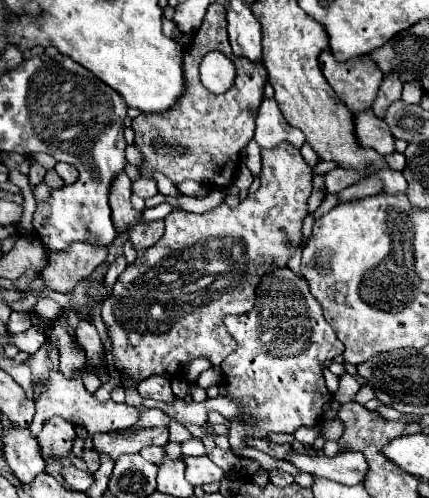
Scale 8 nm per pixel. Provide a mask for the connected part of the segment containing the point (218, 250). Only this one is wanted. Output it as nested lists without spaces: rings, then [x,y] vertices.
[[[278,144],[278,148],[262,148],[262,184],[258,192],[240,202],[240,206],[228,208],[226,204],[220,204],[204,214],[184,210],[170,212],[164,218],[164,236],[154,246],[138,252],[136,262],[120,274],[112,288],[112,296],[102,304],[102,320],[112,338],[116,368],[136,380],[144,380],[152,374],[166,378],[182,376],[186,362],[198,356],[210,358],[214,366],[220,364],[236,348],[222,318],[226,314],[244,314],[252,308],[260,276],[274,260],[278,266],[288,264],[290,250],[286,244],[300,244],[302,240],[302,222],[308,216],[306,200],[310,192],[312,168],[292,144]]]

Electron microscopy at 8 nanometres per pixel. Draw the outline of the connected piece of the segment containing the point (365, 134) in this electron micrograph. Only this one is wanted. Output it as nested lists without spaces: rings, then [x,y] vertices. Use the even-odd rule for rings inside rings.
[[[372,110],[356,114],[356,136],[362,146],[374,148],[382,156],[396,152],[396,148],[394,148],[396,138],[392,136],[388,124],[384,120],[376,118]]]

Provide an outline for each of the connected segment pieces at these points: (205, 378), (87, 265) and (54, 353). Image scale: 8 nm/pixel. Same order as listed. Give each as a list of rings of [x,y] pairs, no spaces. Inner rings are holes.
[[[210,368],[200,374],[200,378],[196,380],[196,384],[203,389],[207,389],[212,385],[218,384],[220,378],[218,373],[216,373],[213,368]]]
[[[78,242],[70,244],[66,252],[52,252],[50,264],[42,270],[42,278],[48,282],[48,290],[72,292],[76,282],[88,278],[98,266],[106,262],[108,246],[94,248],[94,244]]]
[[[46,342],[36,354],[26,360],[32,368],[32,384],[44,380],[52,368],[58,368],[58,348],[52,342]],[[50,350],[50,354],[46,354]]]

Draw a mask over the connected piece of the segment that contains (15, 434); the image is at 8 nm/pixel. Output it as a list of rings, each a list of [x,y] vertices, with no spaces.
[[[4,430],[4,454],[20,482],[30,482],[44,472],[44,458],[40,454],[38,442],[28,430]]]

